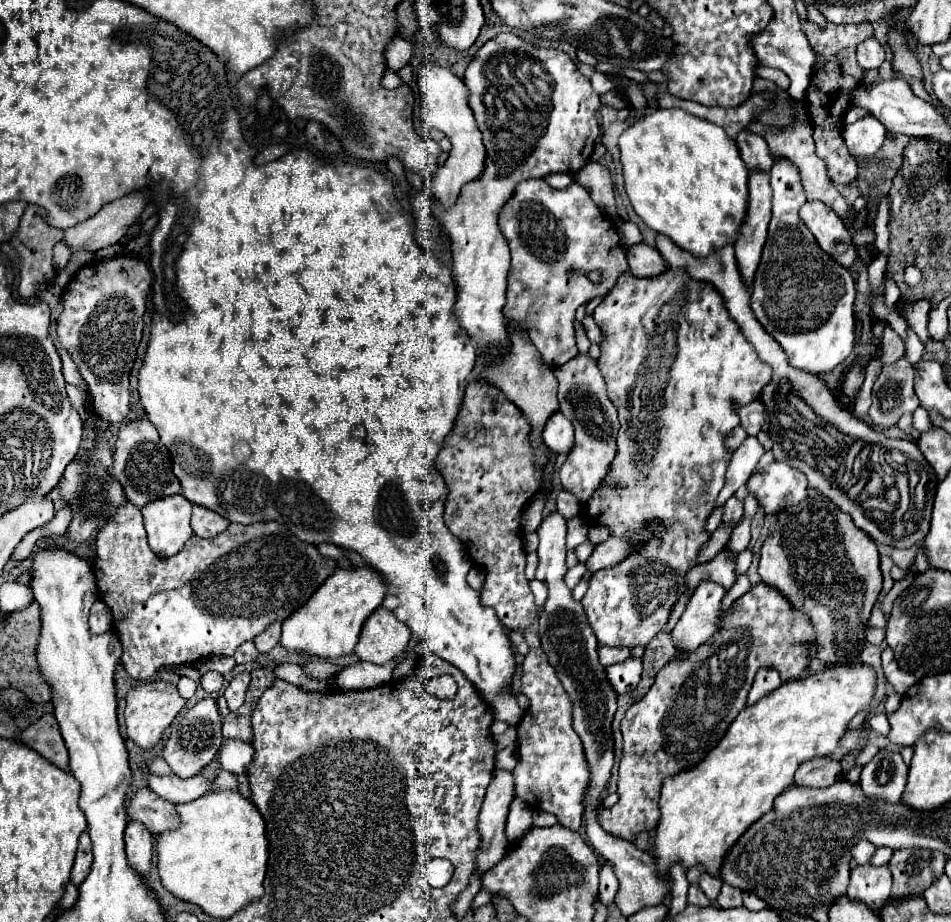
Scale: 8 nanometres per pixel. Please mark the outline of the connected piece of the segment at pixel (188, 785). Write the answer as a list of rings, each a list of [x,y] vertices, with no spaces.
[[[200,774],[194,778],[182,780],[178,776],[148,776],[148,788],[156,792],[160,798],[166,798],[168,802],[180,804],[180,802],[192,802],[196,796],[202,796],[214,780],[204,780]]]

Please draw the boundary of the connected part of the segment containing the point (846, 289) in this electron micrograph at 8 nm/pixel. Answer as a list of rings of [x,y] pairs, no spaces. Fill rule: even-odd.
[[[784,160],[774,162],[770,170],[770,184],[774,192],[772,220],[760,264],[750,284],[750,308],[766,332],[784,348],[792,366],[812,374],[830,372],[834,366],[844,362],[854,348],[856,284],[852,274],[844,268],[838,268],[838,276],[830,276],[830,272],[824,270],[834,266],[830,256],[814,242],[802,224],[790,224],[790,220],[800,220],[798,212],[802,204],[806,204],[796,166]],[[798,260],[818,260],[822,270],[812,272],[806,270],[806,266],[796,266]]]

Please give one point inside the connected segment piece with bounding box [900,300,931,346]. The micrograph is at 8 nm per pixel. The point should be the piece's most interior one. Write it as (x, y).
(918, 315)

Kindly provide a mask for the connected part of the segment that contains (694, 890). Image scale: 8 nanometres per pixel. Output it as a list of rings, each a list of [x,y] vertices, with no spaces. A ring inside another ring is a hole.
[[[690,886],[688,904],[692,904],[692,906],[710,906],[710,900],[704,896],[704,892],[698,886]]]

